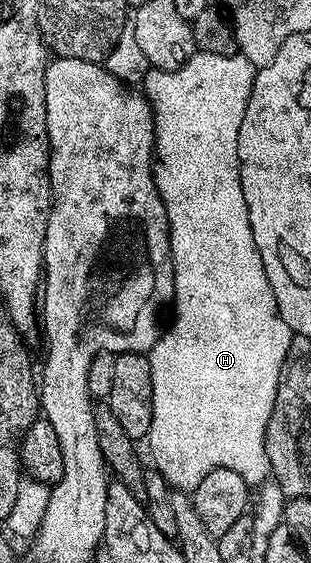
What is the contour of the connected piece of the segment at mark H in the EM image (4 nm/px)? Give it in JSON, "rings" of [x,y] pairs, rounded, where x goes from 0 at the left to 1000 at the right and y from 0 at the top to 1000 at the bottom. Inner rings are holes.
{"rings":[[[627,91],[569,124],[534,128],[514,121],[476,119],[453,151],[457,169],[469,171],[486,201],[498,206],[498,321],[518,345],[518,359],[531,366],[531,380],[543,387],[543,423],[550,425],[550,456],[563,474],[563,570],[550,584],[527,588],[479,627],[486,663],[492,664],[492,750],[473,773],[469,794],[486,794],[486,810],[498,815],[495,829],[521,838],[553,869],[624,876],[627,867],[672,842],[701,831],[749,835],[788,849],[797,863],[830,863],[871,845],[865,806],[852,799],[852,764],[859,741],[878,728],[884,702],[897,691],[897,670],[910,664],[910,647],[923,639],[923,623],[942,602],[929,579],[904,565],[891,551],[891,529],[878,529],[878,508],[865,508],[865,494],[852,487],[852,472],[839,465],[839,451],[826,444],[826,430],[814,430],[814,409],[801,398],[801,366],[788,366],[788,337],[775,337],[768,314],[768,282],[762,281],[762,238],[775,231],[775,210],[788,210],[788,188],[801,181],[801,167],[814,160],[826,123],[775,96],[727,99],[723,96],[672,96]]]}

